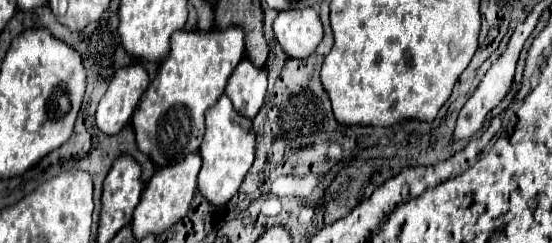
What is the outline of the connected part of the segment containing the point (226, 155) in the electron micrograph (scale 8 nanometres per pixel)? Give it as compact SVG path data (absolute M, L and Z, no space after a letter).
M223 95L205 115L207 119L207 131L199 149L199 155L203 159L203 167L199 171L199 191L201 195L215 207L223 207L231 201L231 197L239 191L239 185L243 183L247 171L253 165L255 157L255 133L251 119L239 115L231 99Z

